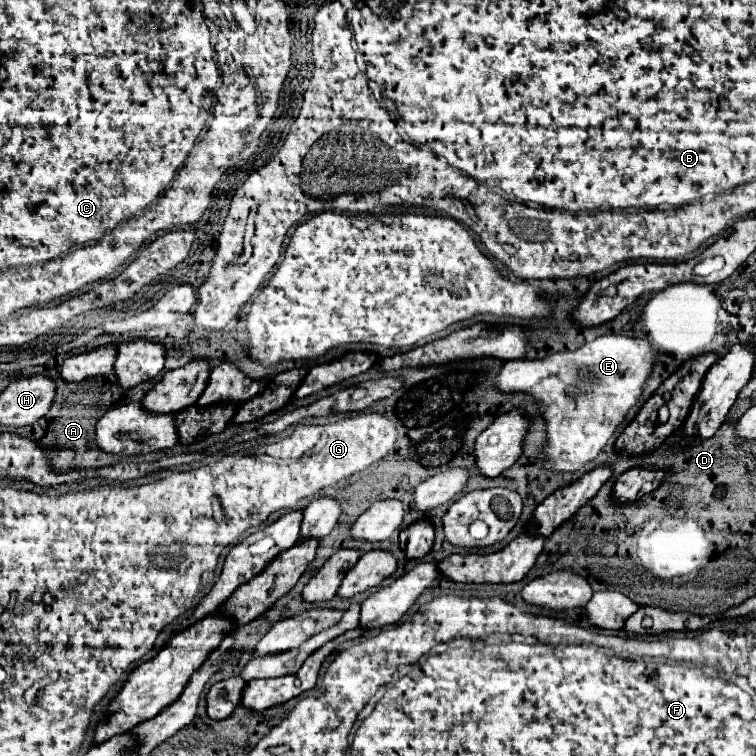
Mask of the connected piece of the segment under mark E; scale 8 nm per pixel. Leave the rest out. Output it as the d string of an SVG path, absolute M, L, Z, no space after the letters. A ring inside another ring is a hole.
M603 334L575 352L559 352L543 360L507 360L497 388L505 392L531 392L541 402L541 412L547 420L545 468L573 472L593 460L623 424L627 412L643 402L643 388L651 378L653 366L655 354L645 338ZM579 388L585 392L569 392L567 398L567 390Z

